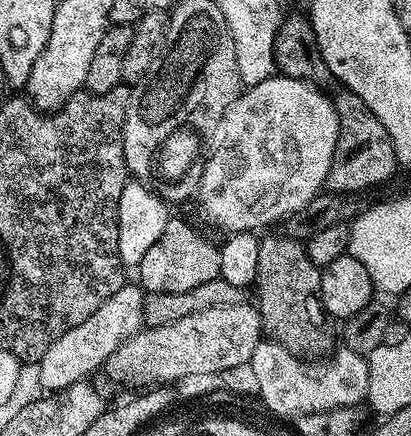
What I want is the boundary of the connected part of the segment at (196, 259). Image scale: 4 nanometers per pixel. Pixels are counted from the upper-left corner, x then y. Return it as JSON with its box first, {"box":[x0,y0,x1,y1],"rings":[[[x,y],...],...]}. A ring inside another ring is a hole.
{"box":[139,217,221,293],"rings":[[[177,217],[170,218],[159,241],[143,257],[139,268],[140,286],[148,293],[187,293],[187,289],[195,289],[220,276],[220,256],[221,249],[216,242],[213,244],[207,236],[200,235],[191,224]]]}

